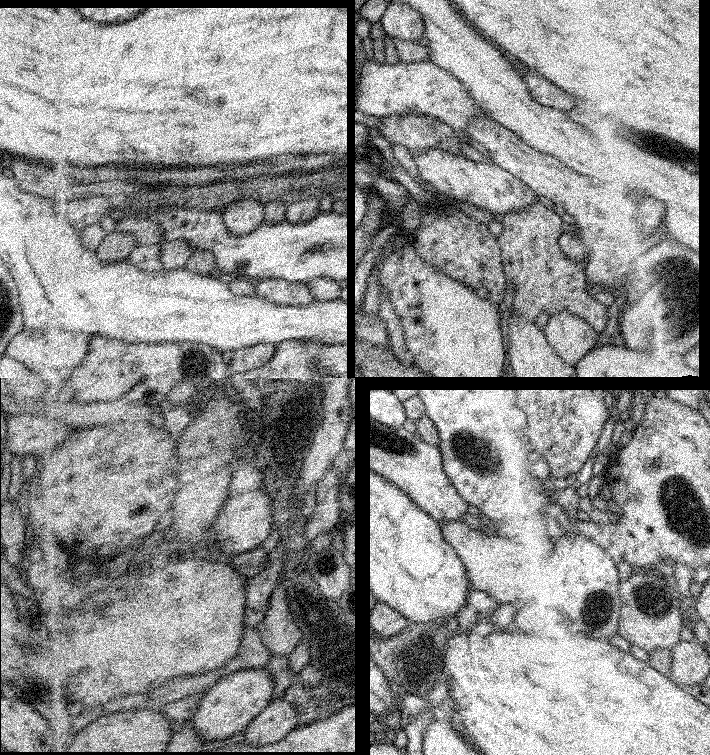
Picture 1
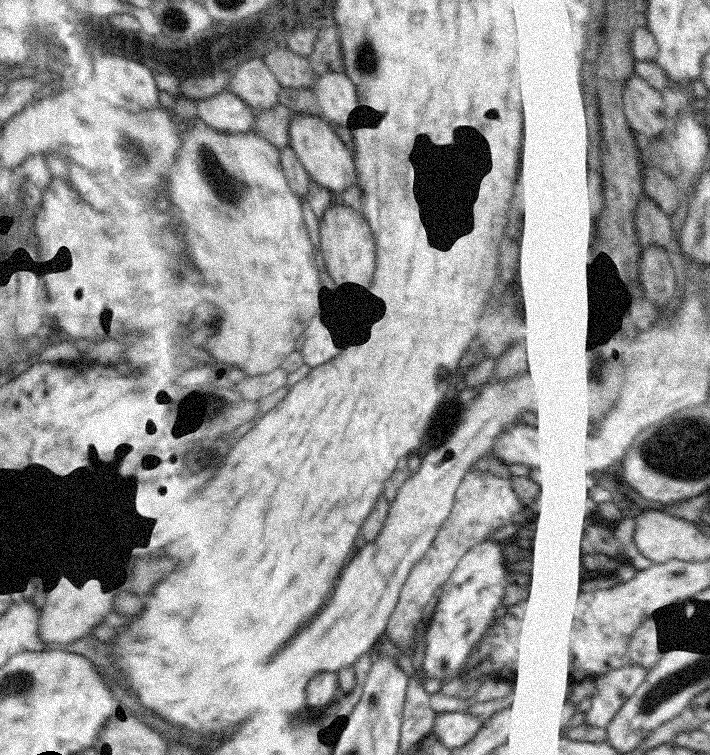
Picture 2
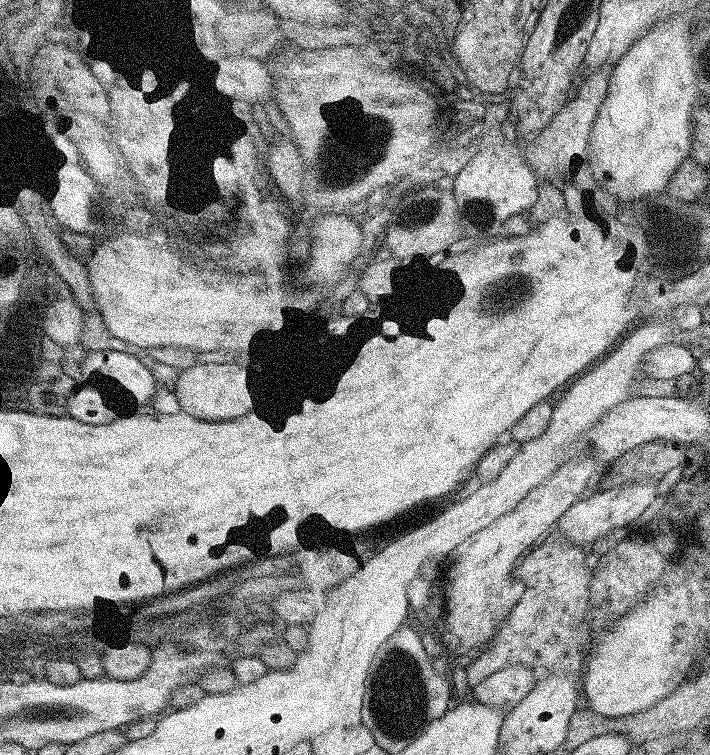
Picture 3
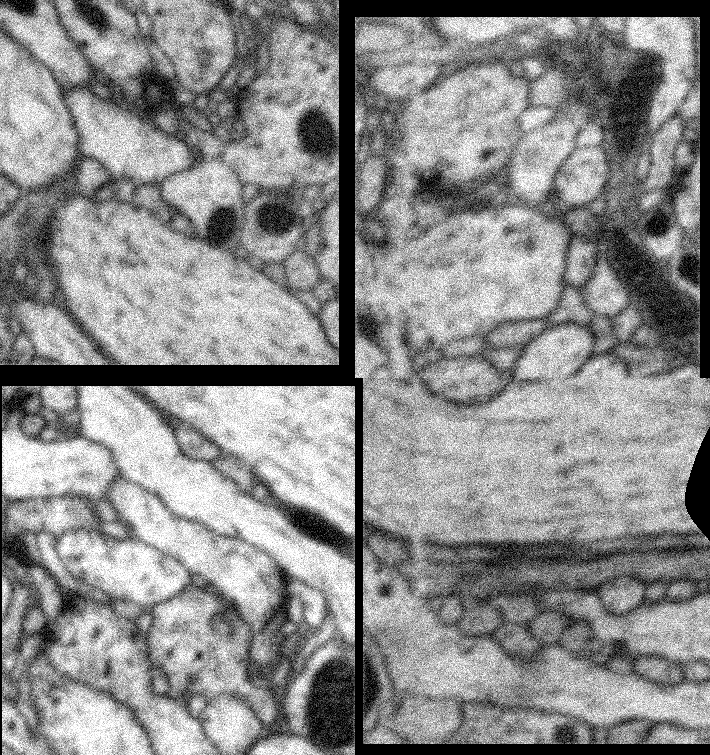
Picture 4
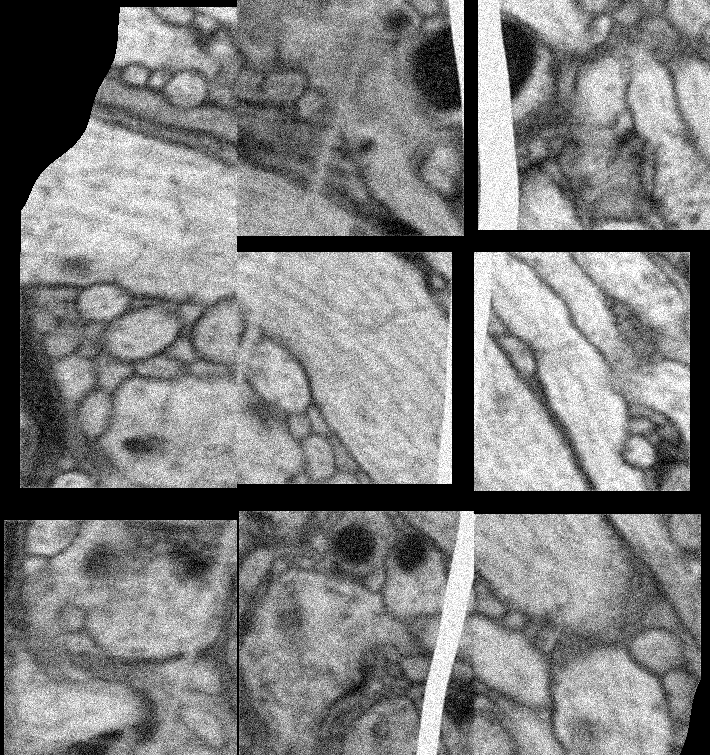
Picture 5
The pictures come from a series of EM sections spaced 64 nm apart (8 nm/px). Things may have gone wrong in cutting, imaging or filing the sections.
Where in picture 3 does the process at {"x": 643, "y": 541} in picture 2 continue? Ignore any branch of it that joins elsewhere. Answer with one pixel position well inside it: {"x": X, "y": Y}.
{"x": 506, "y": 688}

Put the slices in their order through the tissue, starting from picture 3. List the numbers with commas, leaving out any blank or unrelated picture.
3, 1, 4, 5, 2

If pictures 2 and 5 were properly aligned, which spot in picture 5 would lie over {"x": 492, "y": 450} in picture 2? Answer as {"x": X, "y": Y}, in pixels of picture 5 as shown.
{"x": 443, "y": 202}

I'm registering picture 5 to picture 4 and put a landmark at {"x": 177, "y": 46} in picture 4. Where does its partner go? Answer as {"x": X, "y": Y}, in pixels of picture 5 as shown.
{"x": 405, "y": 739}

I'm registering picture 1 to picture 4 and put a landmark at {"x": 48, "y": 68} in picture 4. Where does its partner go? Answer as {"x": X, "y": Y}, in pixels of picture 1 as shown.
{"x": 433, "y": 514}

